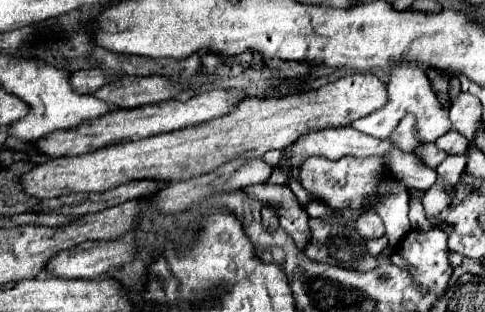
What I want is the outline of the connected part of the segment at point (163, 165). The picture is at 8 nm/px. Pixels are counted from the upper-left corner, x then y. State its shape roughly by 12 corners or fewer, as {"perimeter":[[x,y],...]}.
{"perimeter":[[377,75],[25,173],[29,195],[187,181],[387,105]]}

